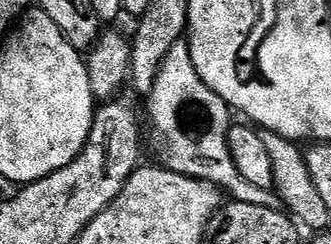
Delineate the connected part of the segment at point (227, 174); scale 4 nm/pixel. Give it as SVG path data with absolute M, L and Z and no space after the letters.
M182 40L167 52L167 60L159 68L152 92L147 95L149 116L153 126L169 145L168 169L178 170L189 178L198 178L221 187L232 201L243 204L259 204L275 212L286 212L283 200L273 190L255 188L255 184L239 176L229 147L231 107L222 100L195 72L195 64L189 55L188 41Z

